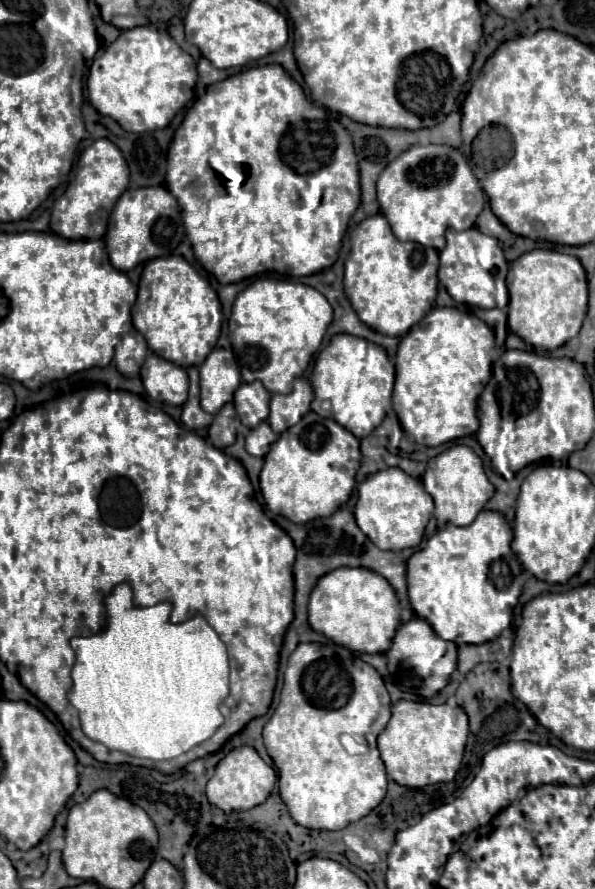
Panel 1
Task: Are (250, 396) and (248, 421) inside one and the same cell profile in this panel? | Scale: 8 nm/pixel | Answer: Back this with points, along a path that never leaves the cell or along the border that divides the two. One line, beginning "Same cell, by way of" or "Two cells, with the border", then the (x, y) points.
Same cell, by way of (243, 394), (239, 405), (246, 421)

